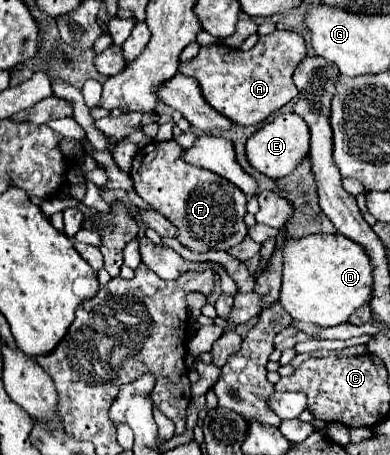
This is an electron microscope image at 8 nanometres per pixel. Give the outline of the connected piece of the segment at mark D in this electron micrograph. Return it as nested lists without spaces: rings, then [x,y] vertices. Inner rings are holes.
[[[309,235],[285,239],[279,303],[297,321],[333,327],[347,323],[349,315],[371,299],[371,263],[361,245],[335,235]]]

